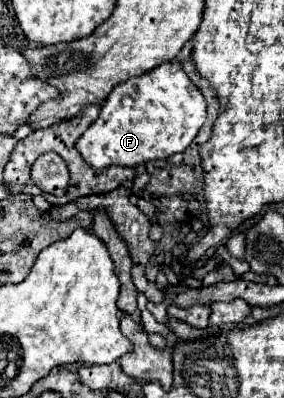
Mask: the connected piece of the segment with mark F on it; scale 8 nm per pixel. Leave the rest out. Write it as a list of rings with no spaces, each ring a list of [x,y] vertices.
[[[162,63],[160,67],[140,77],[132,77],[126,83],[120,83],[108,95],[108,101],[102,103],[98,119],[76,141],[76,149],[82,155],[82,159],[94,169],[108,169],[114,165],[136,167],[152,159],[168,159],[174,153],[182,153],[194,141],[204,121],[206,121],[206,99],[202,97],[202,93],[196,89],[196,85],[188,79],[188,75],[182,69],[174,71],[172,63]]]

